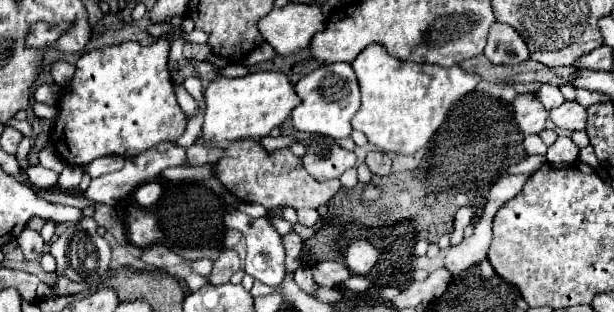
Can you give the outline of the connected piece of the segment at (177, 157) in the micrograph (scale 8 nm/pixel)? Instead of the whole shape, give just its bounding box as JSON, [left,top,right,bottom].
[84,142,186,204]

